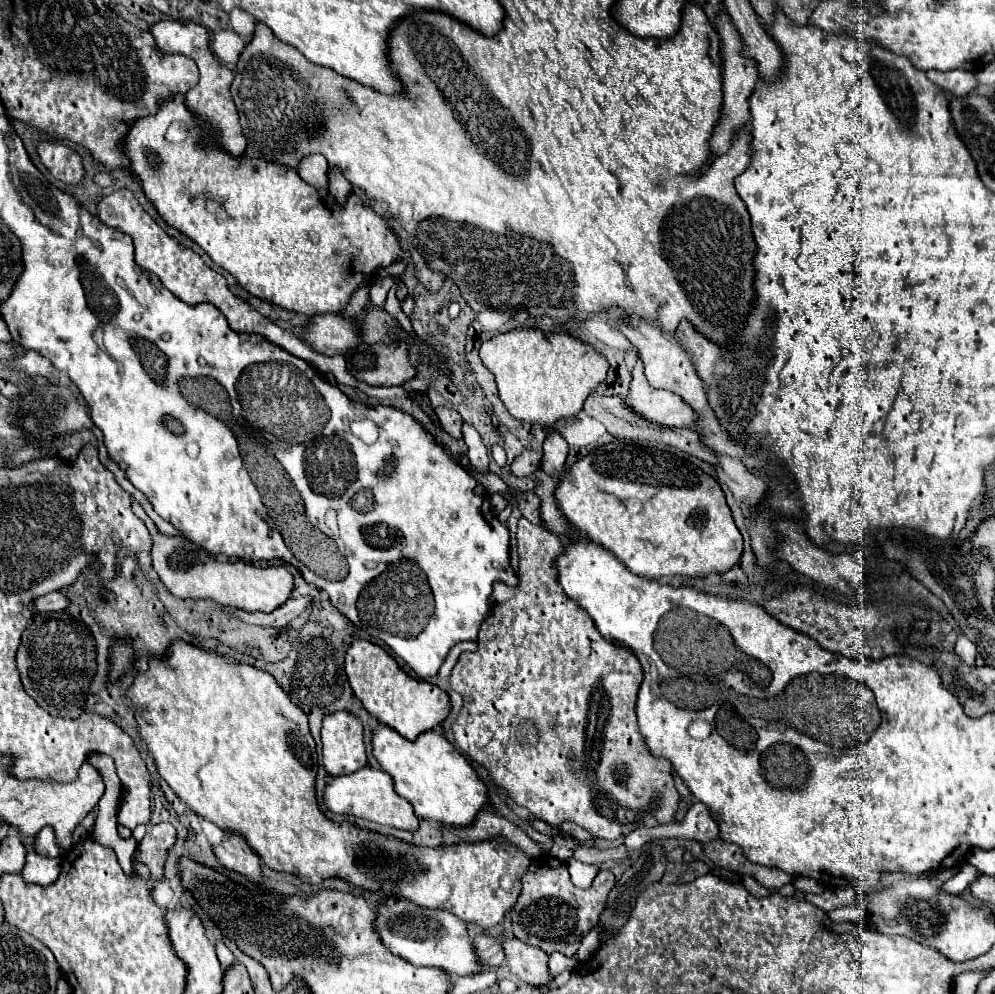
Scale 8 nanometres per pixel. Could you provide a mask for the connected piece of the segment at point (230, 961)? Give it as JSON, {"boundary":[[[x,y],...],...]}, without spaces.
{"boundary":[[[219,943],[219,945],[217,945],[217,957],[219,957],[219,961],[221,961],[223,971],[227,971],[231,965],[235,965],[235,963],[237,963],[237,961],[235,961],[235,957],[233,957],[233,953],[231,953],[223,943]]]}

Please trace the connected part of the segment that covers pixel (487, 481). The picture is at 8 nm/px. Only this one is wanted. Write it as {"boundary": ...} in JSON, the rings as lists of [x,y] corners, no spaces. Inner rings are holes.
{"boundary":[[[487,473],[485,477],[479,477],[479,483],[483,483],[483,487],[485,487],[487,493],[495,493],[495,491],[503,493],[503,491],[507,491],[505,481],[501,477],[497,477],[495,473]]]}

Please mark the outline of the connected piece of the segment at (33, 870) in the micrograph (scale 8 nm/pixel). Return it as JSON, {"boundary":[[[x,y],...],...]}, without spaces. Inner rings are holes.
{"boundary":[[[25,839],[23,843],[27,847],[27,863],[25,863],[25,869],[21,871],[21,877],[25,879],[25,883],[35,883],[41,887],[55,883],[61,873],[61,859],[39,857],[33,851],[33,839]]]}

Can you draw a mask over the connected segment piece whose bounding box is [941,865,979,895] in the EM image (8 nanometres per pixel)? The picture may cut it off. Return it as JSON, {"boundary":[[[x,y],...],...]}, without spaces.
{"boundary":[[[965,865],[963,871],[959,871],[955,877],[951,877],[949,881],[945,881],[945,883],[941,885],[941,891],[943,891],[943,893],[951,893],[951,895],[957,895],[957,893],[961,893],[963,889],[967,889],[967,885],[973,883],[973,879],[977,879],[977,875],[979,875],[979,873],[975,871],[973,865]]]}

